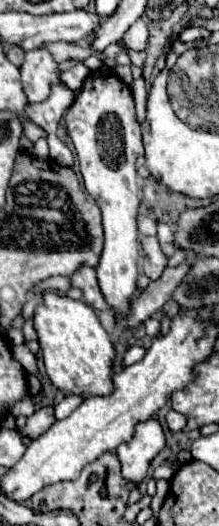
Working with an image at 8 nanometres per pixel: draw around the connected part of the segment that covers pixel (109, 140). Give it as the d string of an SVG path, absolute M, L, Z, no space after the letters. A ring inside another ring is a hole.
M110 76L110 80L94 80L86 92L76 96L74 104L64 116L64 122L80 158L84 186L102 210L106 240L100 264L96 268L98 282L106 302L118 312L118 318L124 318L128 314L128 300L136 290L138 278L140 242L136 216L140 204L140 186L134 162L144 150L132 92L120 78L114 76Z

